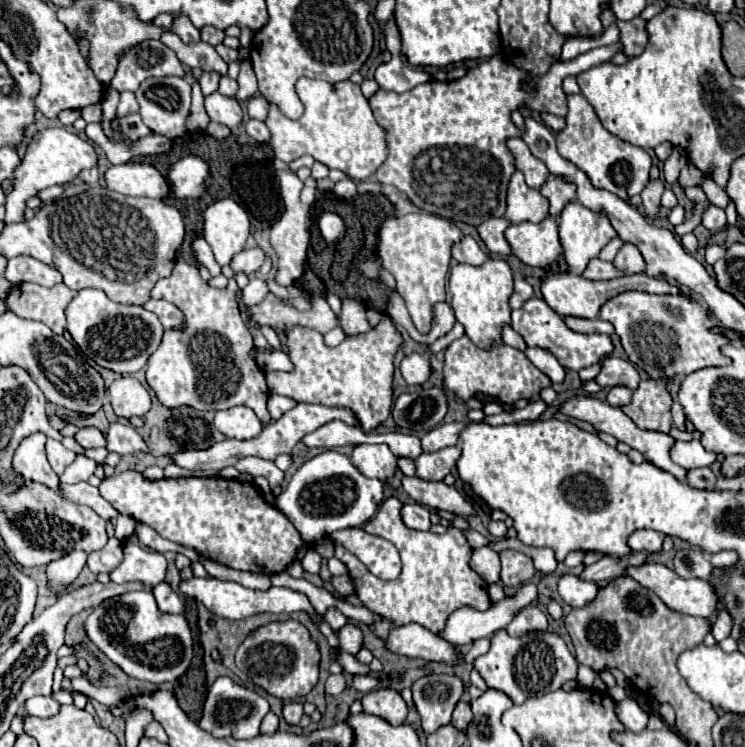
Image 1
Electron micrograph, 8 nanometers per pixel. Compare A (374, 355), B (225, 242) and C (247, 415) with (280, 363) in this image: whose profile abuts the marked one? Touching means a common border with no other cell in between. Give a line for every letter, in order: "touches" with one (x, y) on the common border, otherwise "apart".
A: touches (284, 371)
B: apart
C: apart

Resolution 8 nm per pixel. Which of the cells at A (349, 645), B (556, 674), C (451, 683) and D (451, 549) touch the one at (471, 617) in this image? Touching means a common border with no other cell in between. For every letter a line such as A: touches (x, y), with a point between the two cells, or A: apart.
A: apart
B: touches (496, 631)
C: apart
D: touches (460, 607)

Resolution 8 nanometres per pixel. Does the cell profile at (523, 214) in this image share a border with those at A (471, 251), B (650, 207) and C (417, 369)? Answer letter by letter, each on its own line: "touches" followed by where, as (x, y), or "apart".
A: apart
B: apart
C: apart

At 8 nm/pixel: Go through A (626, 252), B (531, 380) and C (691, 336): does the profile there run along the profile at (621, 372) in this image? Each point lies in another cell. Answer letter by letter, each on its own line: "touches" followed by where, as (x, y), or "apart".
A: apart
B: apart
C: touches (633, 365)

